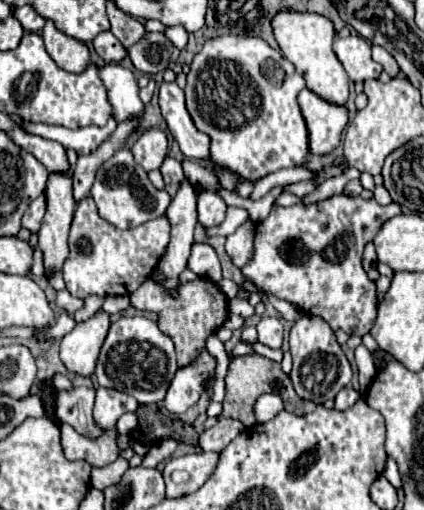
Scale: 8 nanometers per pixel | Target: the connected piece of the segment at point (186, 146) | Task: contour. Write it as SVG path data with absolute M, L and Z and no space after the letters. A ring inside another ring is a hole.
M176 83L160 85L160 109L182 153L188 159L210 161L210 155L208 155L210 139L202 131L196 131L196 125L192 123L192 117L188 115L188 109L186 109L184 91Z

